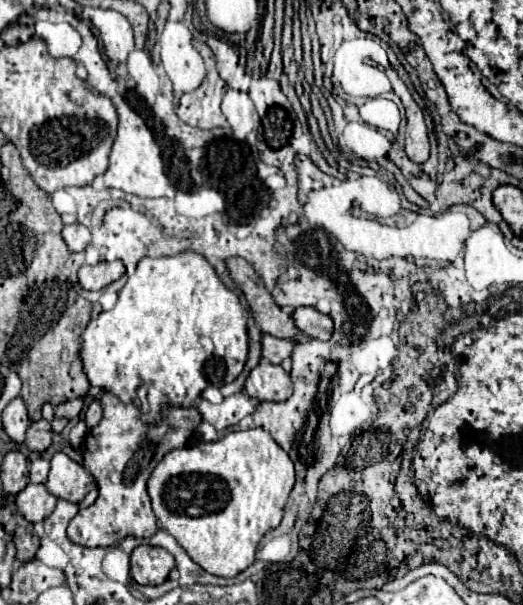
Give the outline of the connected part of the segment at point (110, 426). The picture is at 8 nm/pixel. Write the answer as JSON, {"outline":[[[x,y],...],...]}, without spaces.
{"outline":[[[104,391],[104,395],[100,397],[100,403],[104,409],[102,421],[96,427],[88,429],[82,447],[76,449],[84,457],[84,467],[88,467],[88,471],[94,475],[94,479],[98,483],[98,499],[94,501],[94,505],[90,505],[88,509],[80,509],[78,515],[68,525],[68,537],[74,543],[80,543],[84,547],[110,547],[114,543],[124,541],[126,537],[144,537],[146,539],[158,531],[156,515],[150,507],[150,497],[146,491],[148,477],[154,471],[154,467],[160,463],[160,459],[164,455],[168,455],[170,451],[184,447],[188,437],[192,437],[196,427],[202,423],[202,415],[198,413],[196,407],[168,405],[162,409],[162,419],[158,423],[146,425],[142,421],[142,411],[138,405],[134,405],[134,403],[126,405],[110,391]]]}

